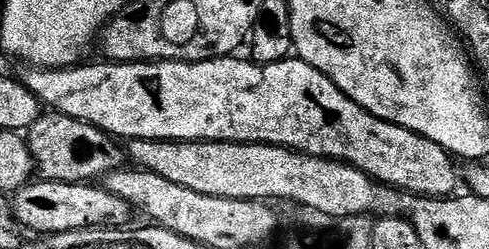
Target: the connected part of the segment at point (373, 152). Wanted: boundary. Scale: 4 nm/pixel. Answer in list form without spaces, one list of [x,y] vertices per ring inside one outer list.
[[[241,57],[208,59],[198,63],[100,61],[75,67],[29,67],[23,82],[50,112],[95,125],[117,141],[159,139],[175,143],[262,143],[348,163],[378,183],[397,187],[411,195],[448,198],[456,192],[459,171],[456,171],[456,162],[449,152],[414,131],[376,119],[340,91],[327,76],[319,73],[319,69],[296,57],[288,57],[278,63],[254,63],[245,57],[237,58]]]

